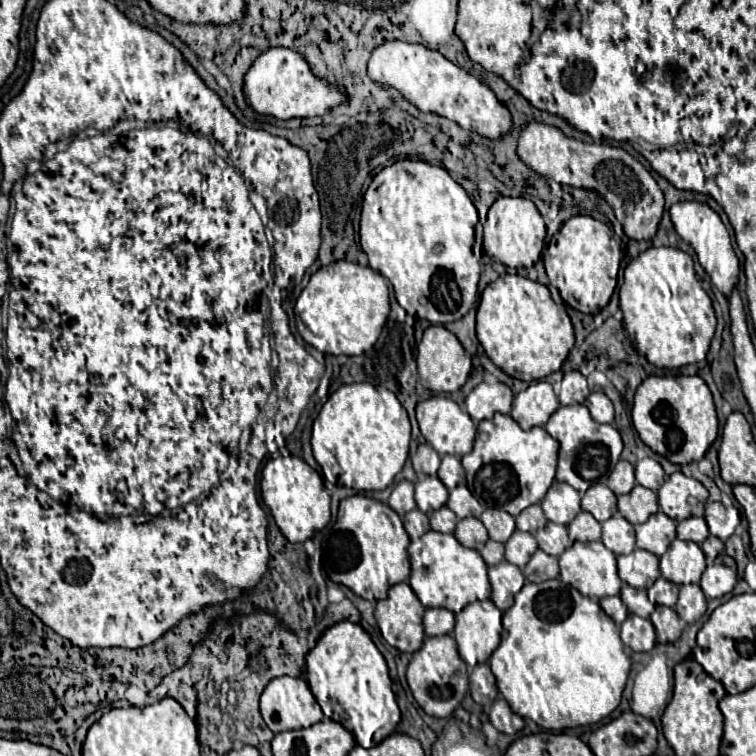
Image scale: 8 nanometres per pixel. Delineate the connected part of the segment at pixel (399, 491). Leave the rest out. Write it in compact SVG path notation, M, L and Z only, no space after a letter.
M406 479L400 481L400 483L394 487L394 491L392 491L388 503L390 503L390 507L392 507L400 517L404 517L408 511L416 509L414 483L410 483L410 481L406 481Z

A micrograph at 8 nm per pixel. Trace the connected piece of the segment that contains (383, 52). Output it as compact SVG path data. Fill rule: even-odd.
M386 41L384 45L378 45L372 51L366 73L380 87L398 89L402 97L420 111L442 115L450 121L456 121L462 129L476 131L488 139L498 139L512 125L508 109L496 99L490 87L450 63L438 51L430 51L424 45L414 45L406 41Z

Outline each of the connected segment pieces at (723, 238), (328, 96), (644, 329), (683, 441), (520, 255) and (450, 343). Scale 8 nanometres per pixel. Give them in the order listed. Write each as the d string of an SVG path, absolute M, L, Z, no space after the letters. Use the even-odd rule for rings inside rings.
M680 201L680 203L674 203L670 207L670 219L674 223L674 229L676 233L688 241L696 255L698 255L698 261L700 265L704 267L704 271L710 275L712 283L726 295L730 297L736 281L738 281L738 271L740 271L740 265L738 265L738 257L732 249L732 241L730 241L730 235L722 223L722 219L718 217L718 213L714 209L710 209L706 203L698 203L698 201Z
M272 47L254 61L244 79L244 93L258 113L272 115L276 119L326 115L332 107L346 101L340 85L332 85L318 77L298 51L286 47Z
M650 247L628 263L624 269L624 283L619 289L619 305L624 313L624 325L628 321L628 333L634 337L638 353L644 353L650 363L664 369L678 369L682 365L696 363L708 353L708 337L712 341L717 319L708 293L696 283L696 271L692 257L676 247Z
M652 375L646 377L636 389L632 423L640 439L658 455L676 465L700 461L718 435L718 417L712 393L702 377L686 375Z
M500 197L488 209L486 223L484 223L484 253L494 261L504 263L506 267L512 267L512 269L532 267L541 257L545 237L544 219L530 199Z
M432 325L432 327L428 327L424 331L422 341L418 345L416 361L418 361L418 374L421 385L426 389L430 389L430 391L436 391L436 393L458 391L466 383L468 373L472 369L471 356L464 351L464 347L456 339L456 335L452 335L442 325Z

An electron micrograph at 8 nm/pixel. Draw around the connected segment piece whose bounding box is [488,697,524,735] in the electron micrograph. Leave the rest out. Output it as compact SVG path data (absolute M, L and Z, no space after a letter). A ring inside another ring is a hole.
M498 697L498 699L492 703L492 709L490 709L488 717L490 717L490 723L492 723L500 733L512 735L512 733L516 733L516 731L520 731L520 729L524 727L524 719L518 717L518 715L514 715L512 709L510 709L510 705L508 705L506 699L502 699L502 697Z

